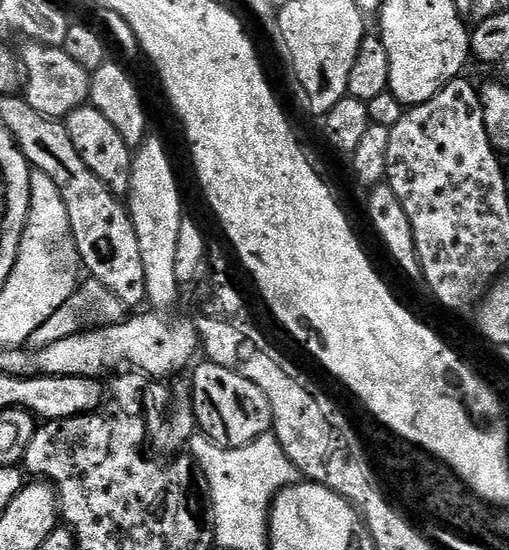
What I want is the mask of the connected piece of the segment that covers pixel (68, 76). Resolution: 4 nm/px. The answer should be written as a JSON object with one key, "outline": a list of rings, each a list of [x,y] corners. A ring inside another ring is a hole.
{"outline":[[[33,42],[24,45],[26,45],[25,48],[21,47],[18,55],[24,70],[26,98],[30,102],[30,106],[34,106],[34,110],[38,110],[38,114],[51,120],[63,121],[74,110],[78,110],[83,104],[89,103],[92,95],[92,77],[82,66],[78,66],[78,62],[74,62],[74,58],[70,58],[70,54],[64,52],[63,47],[52,47]]]}

